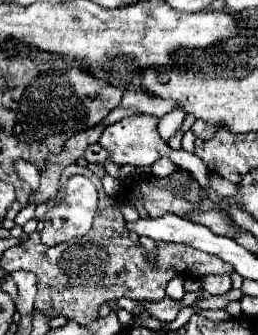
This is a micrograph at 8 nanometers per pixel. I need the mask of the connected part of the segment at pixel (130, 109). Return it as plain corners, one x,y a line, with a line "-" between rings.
128,89
120,101
120,105
116,109
110,111
110,115
106,119
102,119
102,125
108,127
120,119
126,119
130,115
152,115
152,117
164,117
166,113
170,113
176,107
174,101
170,99
160,99
160,97
150,97
144,91
136,91
136,89

